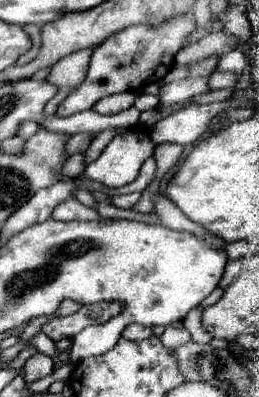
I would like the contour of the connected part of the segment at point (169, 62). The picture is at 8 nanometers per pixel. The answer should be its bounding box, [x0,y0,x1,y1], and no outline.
[57,16,195,116]

